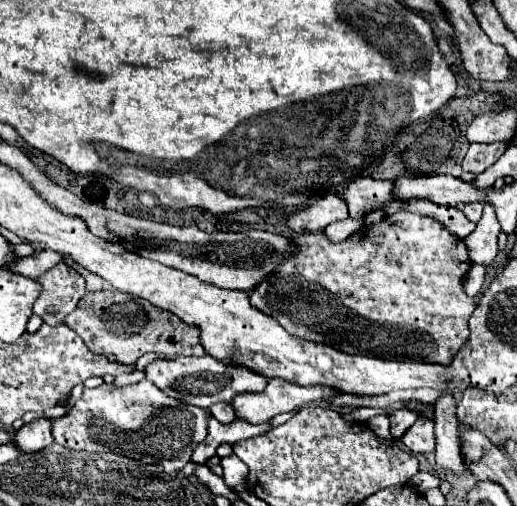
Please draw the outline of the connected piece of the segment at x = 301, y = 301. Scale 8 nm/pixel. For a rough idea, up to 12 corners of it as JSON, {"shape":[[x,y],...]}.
{"shape":[[400,211],[296,235],[252,307],[350,355],[446,365],[462,239]]}

